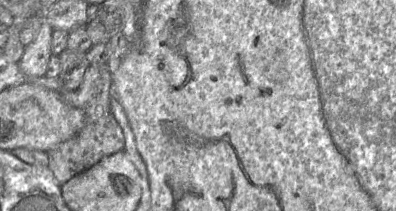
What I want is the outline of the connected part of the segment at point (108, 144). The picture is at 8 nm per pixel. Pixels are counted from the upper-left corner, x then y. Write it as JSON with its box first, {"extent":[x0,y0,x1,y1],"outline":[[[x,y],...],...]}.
{"extent":[47,65,125,185],"outline":[[[90,65],[76,90],[80,107],[85,116],[84,126],[72,138],[47,151],[48,167],[60,185],[75,175],[89,169],[102,158],[119,151],[125,151],[125,139],[122,128],[117,123],[110,107],[111,74],[107,65]]]}

